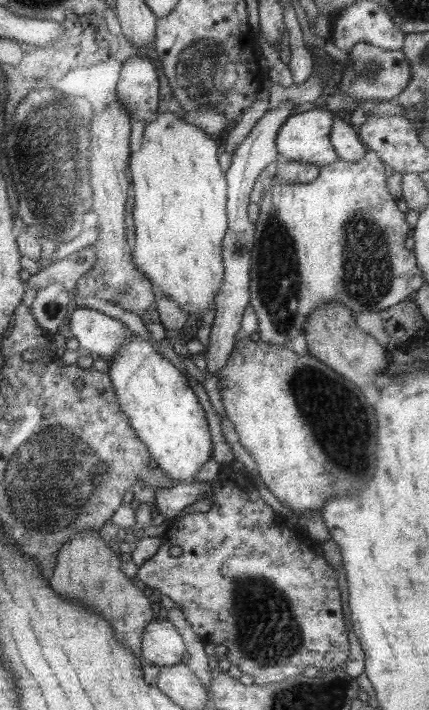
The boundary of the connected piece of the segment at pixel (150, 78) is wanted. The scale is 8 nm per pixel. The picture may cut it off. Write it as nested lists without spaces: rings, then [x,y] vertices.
[[[139,54],[129,58],[119,69],[116,99],[134,120],[147,122],[157,113],[158,80],[155,65]]]

